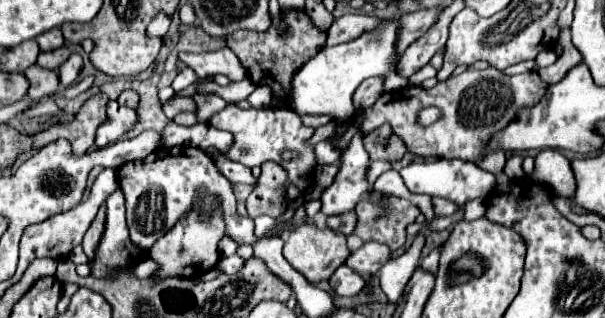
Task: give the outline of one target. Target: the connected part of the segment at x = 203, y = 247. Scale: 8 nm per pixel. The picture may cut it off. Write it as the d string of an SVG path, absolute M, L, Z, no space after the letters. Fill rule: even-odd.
M182 218L164 238L158 238L156 244L150 248L150 258L158 264L158 270L150 276L152 280L164 280L164 278L200 278L204 272L216 266L220 252L218 252L218 240L224 236L224 230L220 230L220 218L212 226L204 226L196 222L196 218Z

